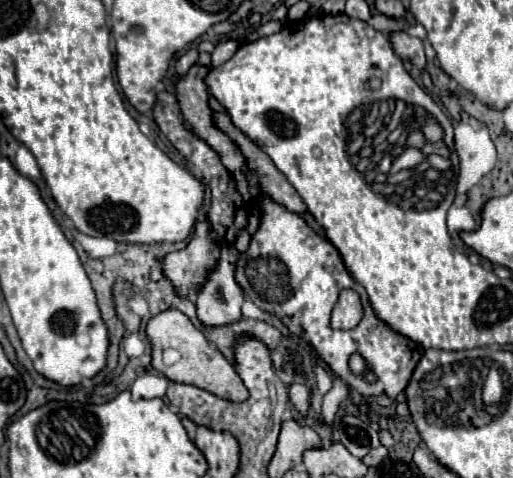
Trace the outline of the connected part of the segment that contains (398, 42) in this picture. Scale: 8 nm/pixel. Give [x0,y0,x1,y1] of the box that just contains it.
[391,32,425,72]

